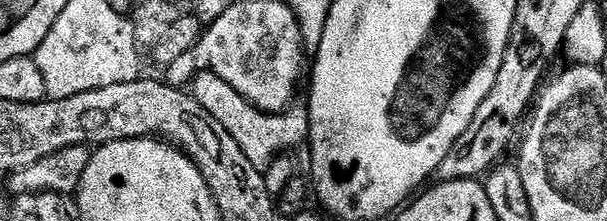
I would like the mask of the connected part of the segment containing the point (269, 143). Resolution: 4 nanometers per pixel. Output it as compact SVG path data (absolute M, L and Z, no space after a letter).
M198 73L193 82L193 95L233 139L237 139L237 147L245 151L245 155L255 165L266 167L275 157L286 154L289 149L295 149L299 144L308 140L311 132L311 119L306 108L299 103L292 104L285 113L263 113L260 109L254 109L246 99L237 95L225 79L217 79L212 73Z

